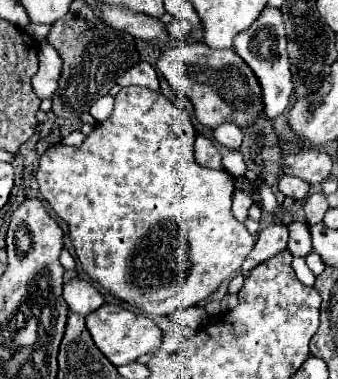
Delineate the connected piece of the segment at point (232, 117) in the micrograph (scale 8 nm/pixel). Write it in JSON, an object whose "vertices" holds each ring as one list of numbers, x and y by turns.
{"vertices":[[184,43,164,51,156,67,180,97,192,101,198,121,208,129,216,129,222,123,234,123,242,129,252,127,264,111,262,85,234,49,212,49,206,43]]}

